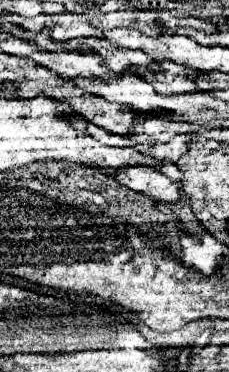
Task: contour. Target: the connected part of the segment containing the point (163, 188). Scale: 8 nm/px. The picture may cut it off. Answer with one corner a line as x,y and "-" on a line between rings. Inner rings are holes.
142,165
124,167
120,171
114,171
112,177
120,185
126,185
136,193
146,193
164,203
176,203
180,199
180,185
170,181
154,167
142,167

